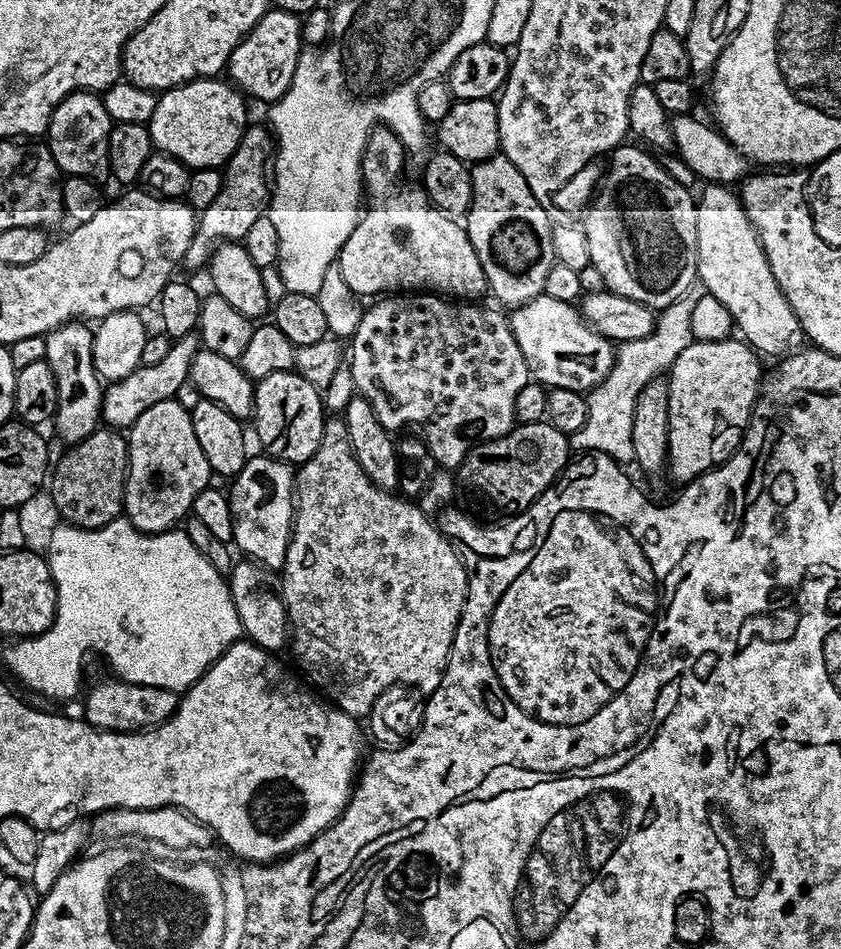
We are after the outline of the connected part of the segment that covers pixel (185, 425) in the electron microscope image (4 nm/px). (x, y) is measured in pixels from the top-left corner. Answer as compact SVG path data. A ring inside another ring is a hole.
M177 400L154 402L150 410L146 410L127 429L128 437L128 477L124 479L123 515L139 532L167 532L175 529L191 513L192 503L203 488L209 487L214 473L210 462L206 462L206 454L202 454L202 446L198 446L198 438L194 434L192 414L182 410Z

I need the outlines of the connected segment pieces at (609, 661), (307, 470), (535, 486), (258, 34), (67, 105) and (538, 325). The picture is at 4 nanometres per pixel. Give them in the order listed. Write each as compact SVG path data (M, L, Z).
M560 510L557 513L552 516L552 524L548 527L546 538L533 554L532 561L509 579L513 580L509 582L508 589L493 603L492 617L488 623L488 655L492 658L500 685L527 716L533 716L535 720L547 724L581 724L598 710L602 710L606 702L615 698L616 694L628 685L630 678L639 668L644 648L648 644L648 636L652 632L654 617L658 612L658 581L642 546L627 527L601 518L594 512Z
M325 419L322 442L318 450L294 472L292 536L288 539L288 549L279 585L284 597L284 608L288 611L290 648L292 644L292 656L296 659L297 666L308 675L307 683L313 689L321 688L316 690L323 693L335 707L343 710L348 716L357 718L367 717L372 711L372 704L376 697L382 695L387 688L405 685L420 694L431 694L440 685L444 667L448 664L448 655L452 649L456 627L470 591L470 585L468 585L470 573L463 559L458 555L457 549L452 547L452 541L441 534L439 527L419 509L416 502L392 495L396 494L387 488L379 488L374 482L370 482L370 478L366 478L362 466L358 464L358 458L352 453L352 447L348 441L348 427L344 425L343 419Z
M547 422L517 423L505 436L499 436L493 440L481 440L464 455L464 461L454 472L455 495L458 497L463 511L473 518L479 518L479 516L511 518L517 514L527 513L532 505L541 499L540 495L551 484L553 487L557 483L560 473L564 471L569 460L570 440L565 433L559 432L557 428Z
M272 8L248 33L240 39L238 46L228 59L226 76L245 97L275 102L286 94L294 78L294 70L302 51L301 17L281 8Z
M81 90L72 92L52 111L48 120L46 147L64 176L81 176L87 180L103 181L108 171L108 139L112 120L103 99L97 93Z
M543 294L510 312L512 333L526 358L529 377L549 389L565 388L587 393L597 388L616 361L613 341L592 329L575 303L567 304Z

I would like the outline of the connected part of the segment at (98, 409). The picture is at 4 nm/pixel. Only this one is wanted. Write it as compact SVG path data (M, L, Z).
M69 322L44 336L46 342L44 359L48 361L56 383L54 425L56 424L57 434L68 446L82 442L102 424L105 389L102 387L100 377L96 375L92 334L93 329L87 323Z

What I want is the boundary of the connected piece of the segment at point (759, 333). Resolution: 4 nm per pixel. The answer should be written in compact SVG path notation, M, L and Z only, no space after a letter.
M708 184L704 186L704 201L699 201L696 210L695 236L696 236L696 271L699 281L705 291L718 298L727 312L731 314L733 323L743 339L752 345L761 355L770 354L775 358L783 358L799 351L805 343L806 337L797 320L796 312L786 302L785 294L777 284L773 271L770 270L769 260L762 250L749 216L745 214L744 206L737 193L721 184Z

